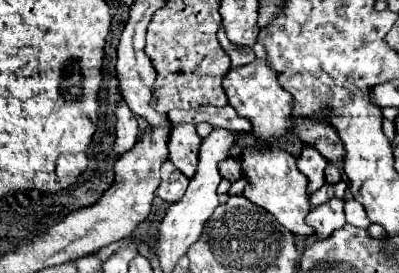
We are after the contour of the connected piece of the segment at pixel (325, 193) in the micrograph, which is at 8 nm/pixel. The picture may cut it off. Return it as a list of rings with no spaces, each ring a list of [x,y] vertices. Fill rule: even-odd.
[[[338,181],[338,183],[324,183],[316,193],[312,193],[310,203],[312,203],[312,207],[316,207],[316,205],[320,205],[320,203],[328,201],[330,197],[340,197],[340,199],[344,199],[346,189],[348,189],[346,181]]]

